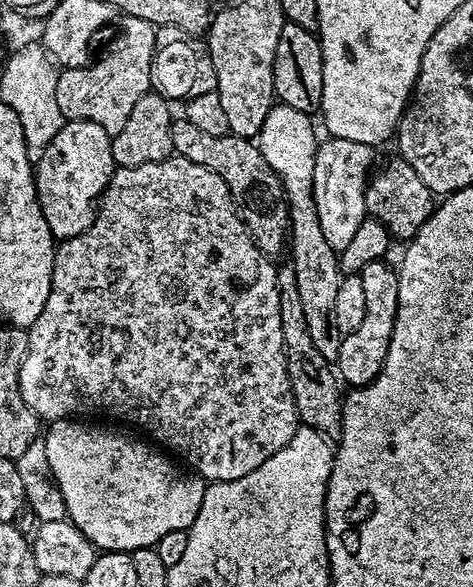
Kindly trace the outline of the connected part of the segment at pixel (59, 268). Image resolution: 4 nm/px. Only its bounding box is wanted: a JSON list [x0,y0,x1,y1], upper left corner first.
[20,155,302,483]

